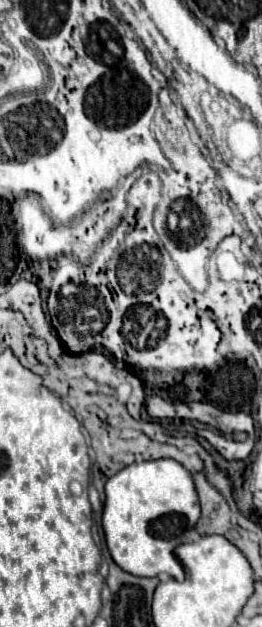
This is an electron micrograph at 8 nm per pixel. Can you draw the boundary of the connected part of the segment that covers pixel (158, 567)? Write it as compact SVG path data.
M173 459L127 465L105 483L105 495L103 531L113 561L137 577L167 573L183 581L185 571L175 557L175 547L189 539L189 531L195 527L201 511L193 479L185 467Z

